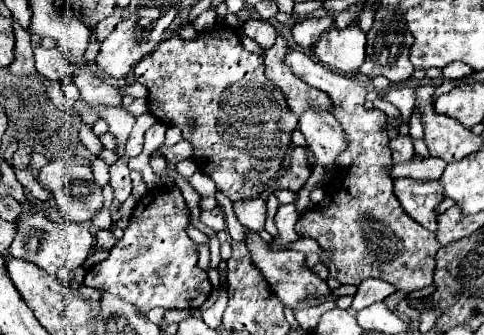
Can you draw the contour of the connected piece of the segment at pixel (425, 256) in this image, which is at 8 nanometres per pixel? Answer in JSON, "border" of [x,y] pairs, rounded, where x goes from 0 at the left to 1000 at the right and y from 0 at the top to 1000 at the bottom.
{"border":[[[597,140],[589,188],[601,194],[618,236],[680,284],[688,343],[717,415],[717,445],[692,481],[696,516],[667,558],[676,564],[671,594],[618,648],[610,672],[614,701],[655,719],[667,743],[663,767],[676,773],[671,791],[680,803],[680,827],[705,851],[709,839],[729,845],[758,827],[791,833],[824,869],[862,869],[890,851],[899,815],[899,755],[911,731],[895,696],[870,684],[870,672],[862,672],[862,660],[829,624],[829,606],[812,576],[808,445],[791,379],[800,343],[791,331],[758,331],[750,319],[758,284],[754,260],[746,260],[733,236],[671,206],[634,158]]]}

